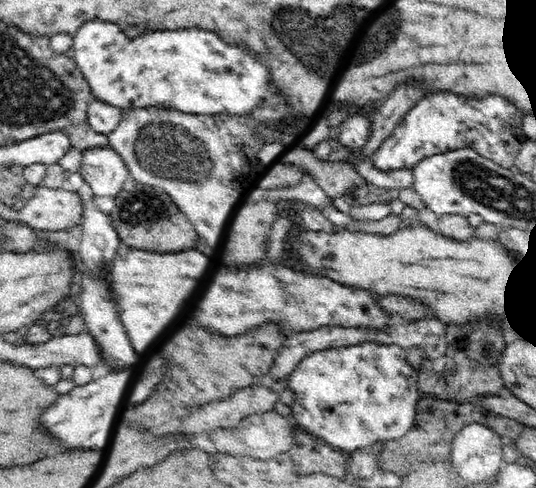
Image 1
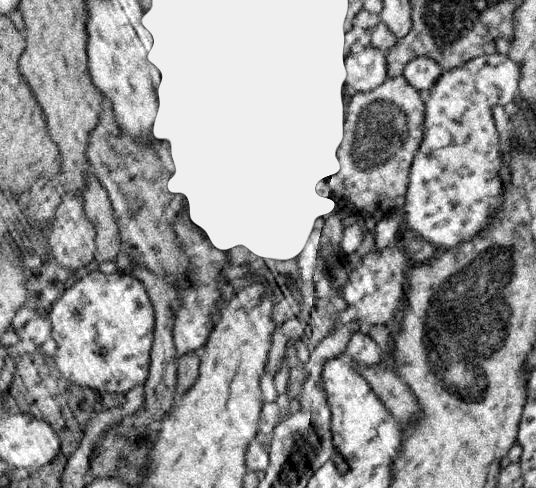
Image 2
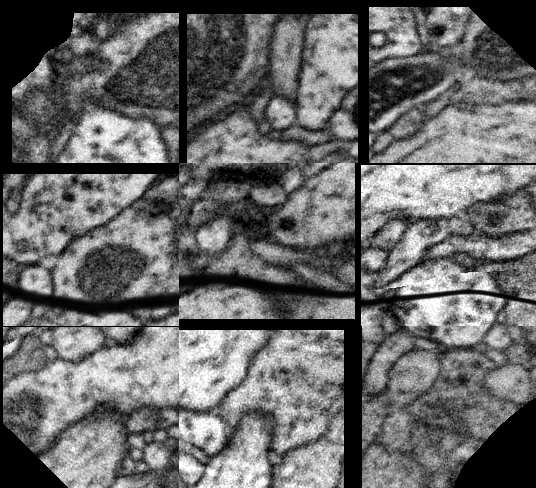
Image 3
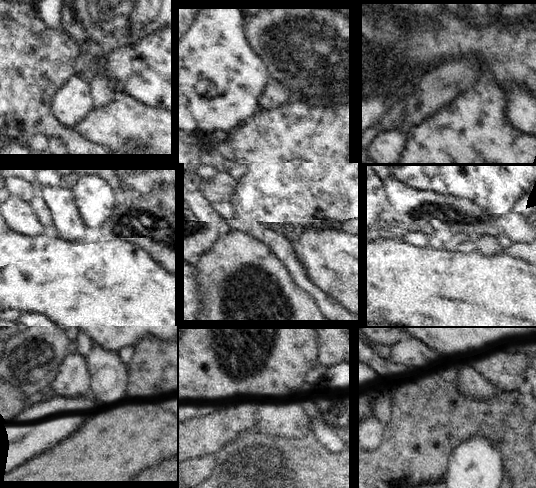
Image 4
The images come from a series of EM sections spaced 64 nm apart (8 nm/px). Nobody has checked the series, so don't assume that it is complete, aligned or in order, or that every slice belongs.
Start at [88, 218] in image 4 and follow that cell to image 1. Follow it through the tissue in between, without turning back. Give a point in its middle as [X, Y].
[107, 172]

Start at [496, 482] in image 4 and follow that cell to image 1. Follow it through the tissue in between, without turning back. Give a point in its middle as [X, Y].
[476, 449]

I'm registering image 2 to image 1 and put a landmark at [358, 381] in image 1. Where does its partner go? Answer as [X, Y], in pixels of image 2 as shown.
[117, 335]

